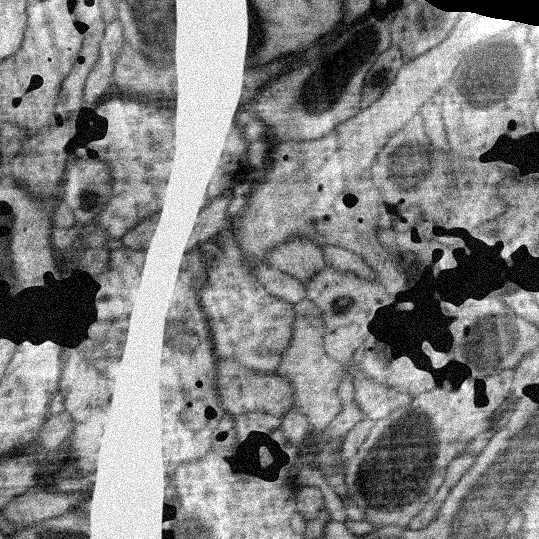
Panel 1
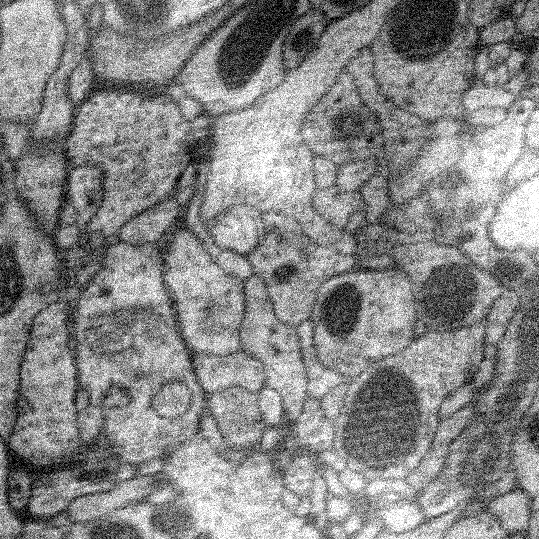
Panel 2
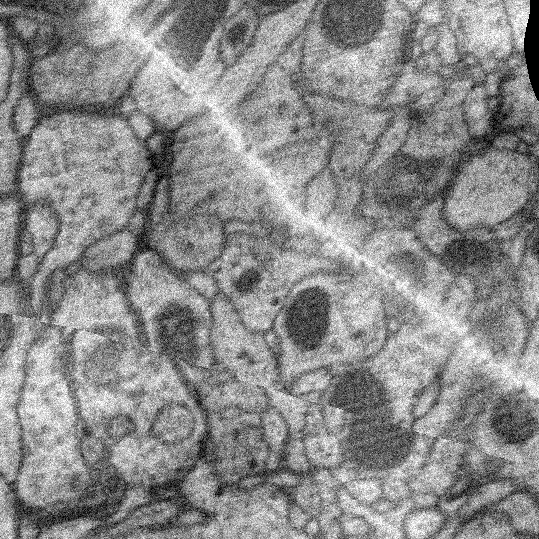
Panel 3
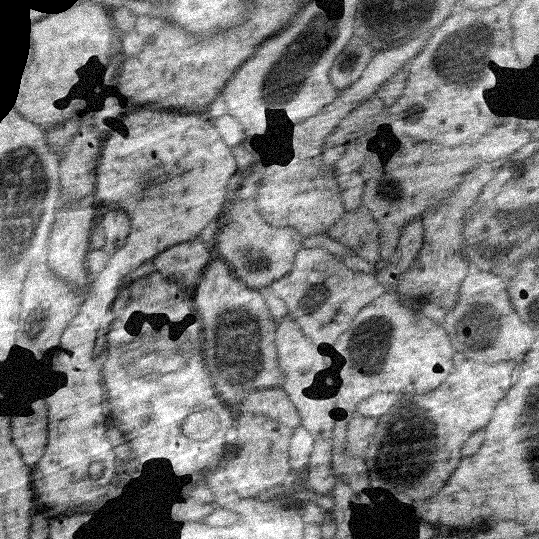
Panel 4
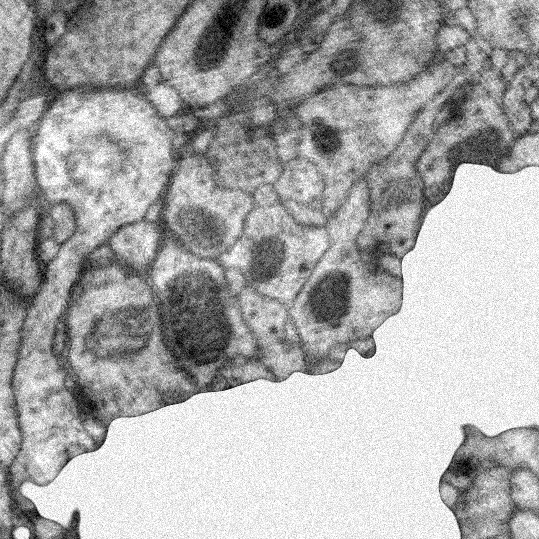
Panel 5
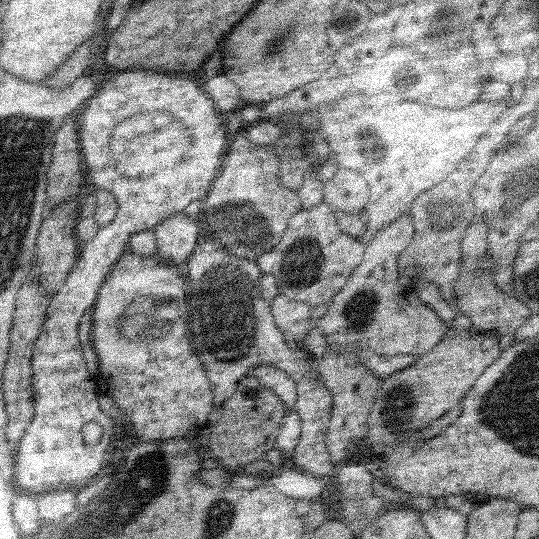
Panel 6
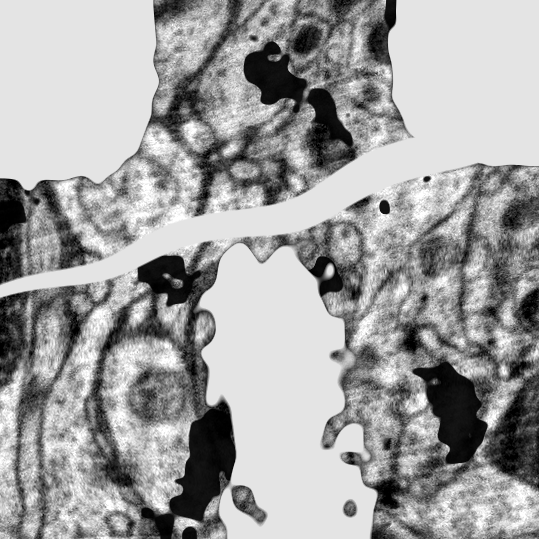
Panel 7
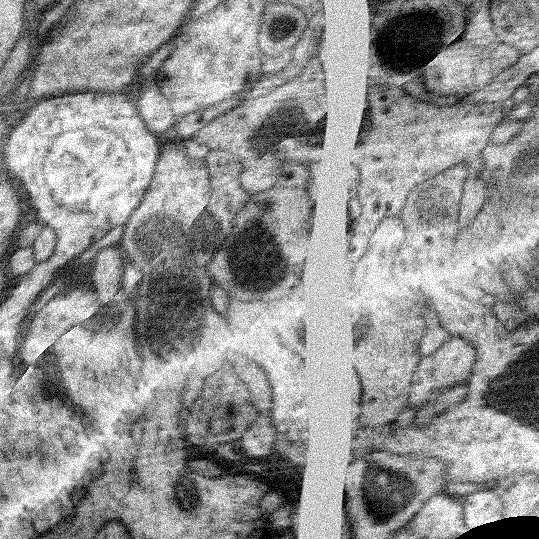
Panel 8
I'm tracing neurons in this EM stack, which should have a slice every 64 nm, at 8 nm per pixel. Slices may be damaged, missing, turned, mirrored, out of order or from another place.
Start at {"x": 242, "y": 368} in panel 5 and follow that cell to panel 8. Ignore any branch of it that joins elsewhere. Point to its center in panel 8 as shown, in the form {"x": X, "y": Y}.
{"x": 255, "y": 378}

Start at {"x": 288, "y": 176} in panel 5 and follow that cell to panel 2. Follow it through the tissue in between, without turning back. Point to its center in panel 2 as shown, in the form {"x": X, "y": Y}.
{"x": 337, "y": 206}

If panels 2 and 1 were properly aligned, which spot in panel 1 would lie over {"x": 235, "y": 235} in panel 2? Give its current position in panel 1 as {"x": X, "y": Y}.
{"x": 287, "y": 260}

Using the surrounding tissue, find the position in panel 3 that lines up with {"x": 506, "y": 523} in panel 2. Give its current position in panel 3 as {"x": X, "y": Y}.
{"x": 516, "y": 521}

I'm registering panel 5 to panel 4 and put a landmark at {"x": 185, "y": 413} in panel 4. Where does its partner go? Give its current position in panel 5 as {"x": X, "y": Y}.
{"x": 155, "y": 388}

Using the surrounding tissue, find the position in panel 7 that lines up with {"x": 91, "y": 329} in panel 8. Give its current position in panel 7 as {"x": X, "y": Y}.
{"x": 151, "y": 407}

